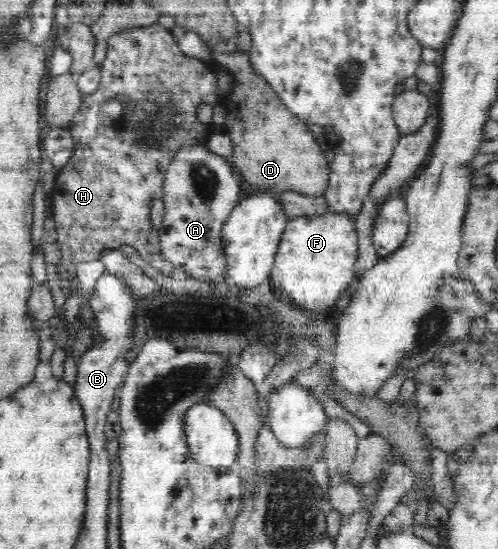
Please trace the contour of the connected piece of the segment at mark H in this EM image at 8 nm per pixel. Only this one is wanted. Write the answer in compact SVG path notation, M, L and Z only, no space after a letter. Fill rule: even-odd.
M157 23L148 27L139 27L118 32L109 38L108 45L106 46L106 57L100 68L100 73L102 75L100 88L90 96L83 97L82 106L68 126L74 141L74 152L70 162L67 163L67 166L57 174L54 187L49 194L49 197L51 198L50 206L52 207L52 218L54 219L58 236L58 247L61 251L61 258L56 265L56 272L59 274L59 278L64 278L66 273L71 275L70 273L74 266L81 264L82 262L97 260L101 251L107 249L119 249L124 244L132 246L134 250L136 250L135 252L137 252L147 264L155 267L156 270L161 272L161 274L164 274L165 276L177 274L174 266L169 261L165 260L161 254L158 241L158 230L155 229L152 234L152 202L156 198L159 198L159 196L162 196L162 186L166 177L167 169L169 168L169 164L171 164L175 159L175 156L179 153L179 150L188 147L203 147L208 142L207 134L210 126L199 122L196 115L198 109L202 107L202 104L215 105L218 103L219 92L217 89L217 78L213 65L214 63L212 62L203 62L199 59L187 56L181 51L181 49L179 49L171 30L165 29ZM120 95L125 95L125 97L127 97L127 101L129 101L129 113L123 120L116 123L118 127L104 127L102 119L102 104L115 101Z

